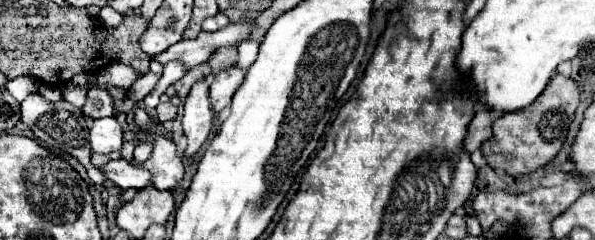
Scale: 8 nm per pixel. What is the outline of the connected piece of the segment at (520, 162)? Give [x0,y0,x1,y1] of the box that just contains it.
[481,74,579,176]

